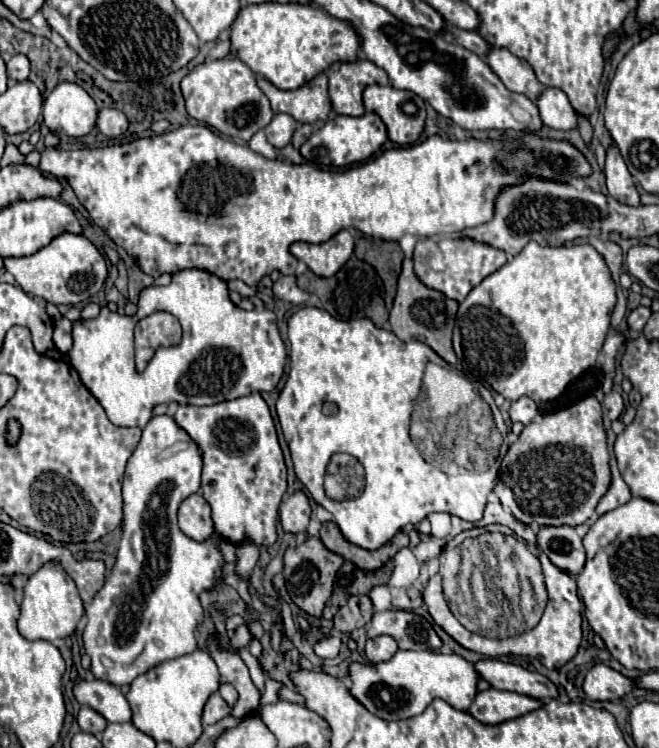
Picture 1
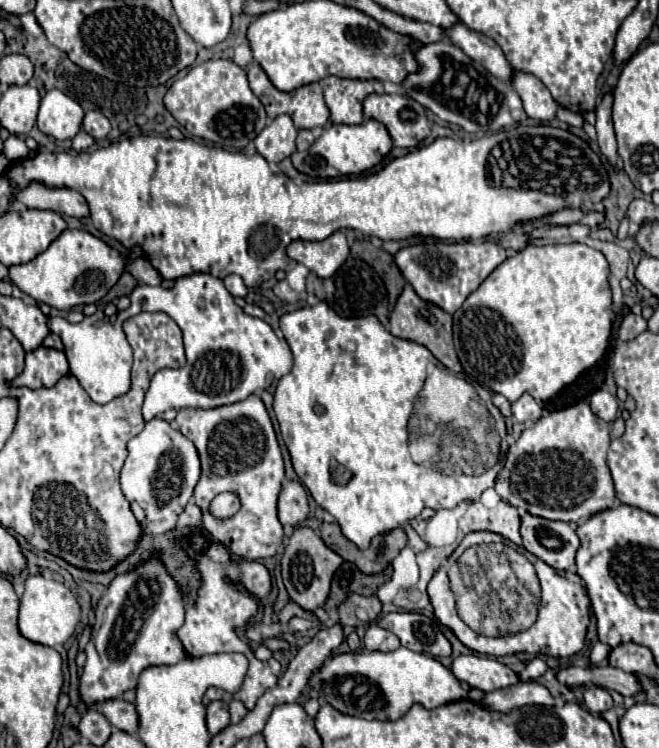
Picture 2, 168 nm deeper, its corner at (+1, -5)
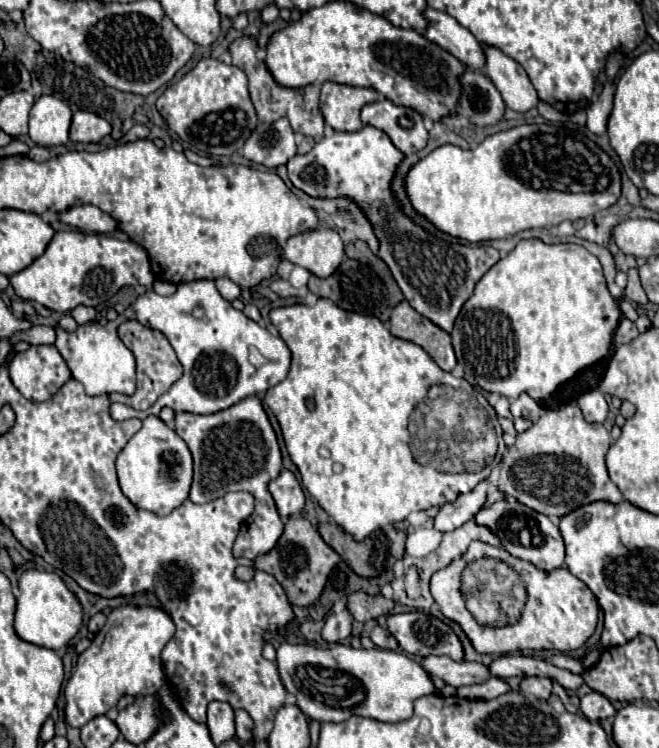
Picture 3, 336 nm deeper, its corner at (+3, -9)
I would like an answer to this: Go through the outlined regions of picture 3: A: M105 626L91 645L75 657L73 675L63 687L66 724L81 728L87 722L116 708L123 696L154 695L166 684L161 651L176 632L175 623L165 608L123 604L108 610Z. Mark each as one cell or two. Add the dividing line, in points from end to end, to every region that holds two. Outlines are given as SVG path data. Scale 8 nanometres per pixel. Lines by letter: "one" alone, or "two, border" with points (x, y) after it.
A: one

